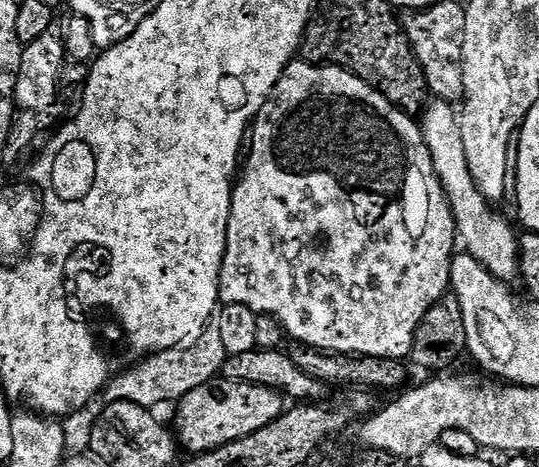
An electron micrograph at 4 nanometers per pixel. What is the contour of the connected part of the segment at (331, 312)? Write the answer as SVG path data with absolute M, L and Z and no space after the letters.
M295 60L291 62L290 66L280 76L280 80L276 84L274 91L270 93L270 99L262 105L258 117L255 118L252 123L252 137L248 142L248 153L245 155L244 165L237 175L234 184L232 204L230 205L226 251L224 252L220 284L218 285L219 299L228 306L232 304L247 306L249 310L253 310L257 315L271 314L272 316L276 316L276 320L280 320L283 331L285 331L289 337L291 334L291 336L294 337L293 341L295 343L304 346L315 346L318 350L333 350L336 354L367 354L368 356L405 359L407 355L409 355L412 344L414 343L416 328L420 324L420 320L424 320L428 308L432 308L442 298L447 297L448 291L450 290L450 260L456 253L454 242L456 246L456 223L454 221L454 213L450 207L450 202L446 198L444 188L441 182L439 182L437 174L434 172L432 156L430 155L428 144L422 135L421 125L419 125L411 115L405 114L403 110L393 106L383 94L376 92L364 80L360 80L352 72L342 69L340 66L315 64L305 60Z

